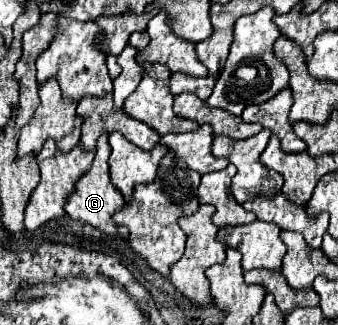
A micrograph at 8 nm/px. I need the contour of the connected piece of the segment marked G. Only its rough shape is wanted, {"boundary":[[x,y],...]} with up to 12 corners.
{"boundary":[[107,133],[65,203],[73,221],[121,237],[111,217],[125,201],[111,187]]}

